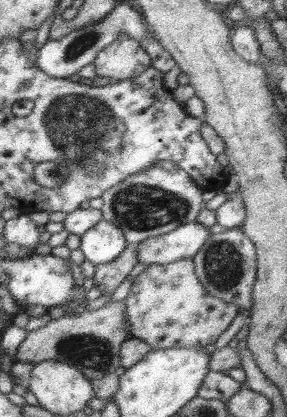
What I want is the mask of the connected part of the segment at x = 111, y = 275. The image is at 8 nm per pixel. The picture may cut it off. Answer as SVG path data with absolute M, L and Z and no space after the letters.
M128 244L112 262L96 264L94 284L102 290L102 294L112 294L116 289L121 289L123 280L138 263L136 244Z

